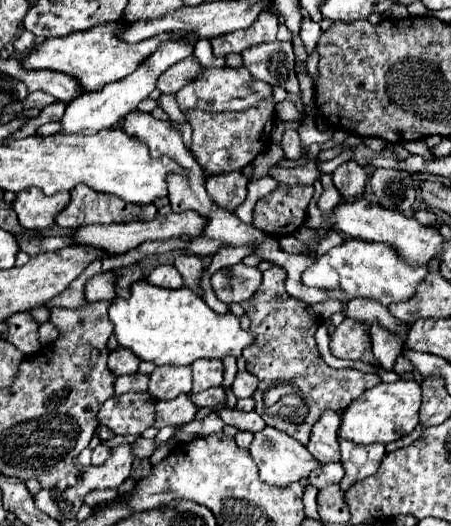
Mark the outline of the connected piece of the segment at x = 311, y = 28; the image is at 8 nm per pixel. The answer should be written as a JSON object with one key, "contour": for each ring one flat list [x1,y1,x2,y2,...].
{"contour":[[304,19,302,31,300,31,300,39,302,39,304,49,306,49,308,55,312,55,318,37,320,37,330,25,332,25,332,21,328,21,328,19,322,19,320,23,314,23,314,21,310,21,310,19]]}

